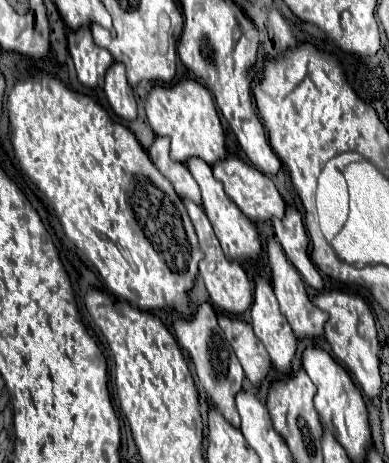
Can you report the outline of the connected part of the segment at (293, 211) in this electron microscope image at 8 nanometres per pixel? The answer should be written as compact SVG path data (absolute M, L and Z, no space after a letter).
M293 205L287 207L287 213L281 219L281 223L273 223L273 227L277 241L281 243L287 259L295 265L295 269L301 273L305 283L311 285L313 289L323 289L323 279L309 257L309 237L297 207Z

